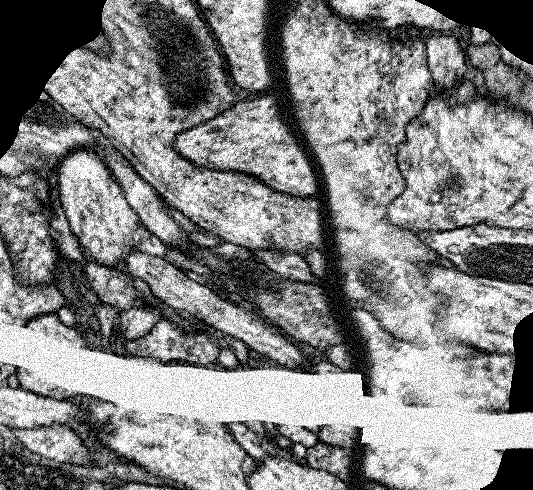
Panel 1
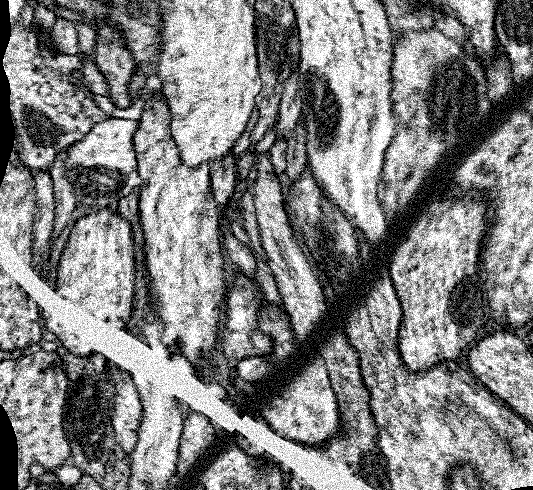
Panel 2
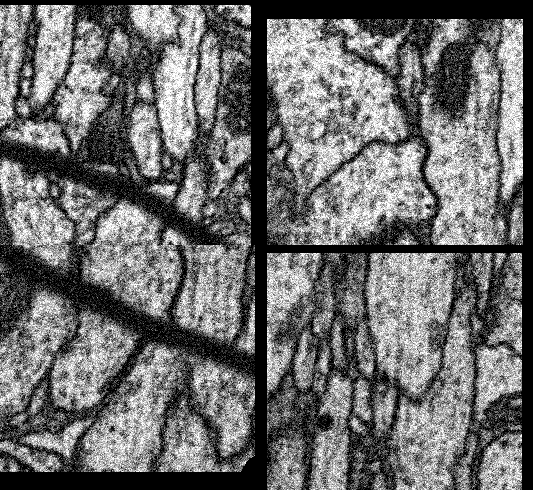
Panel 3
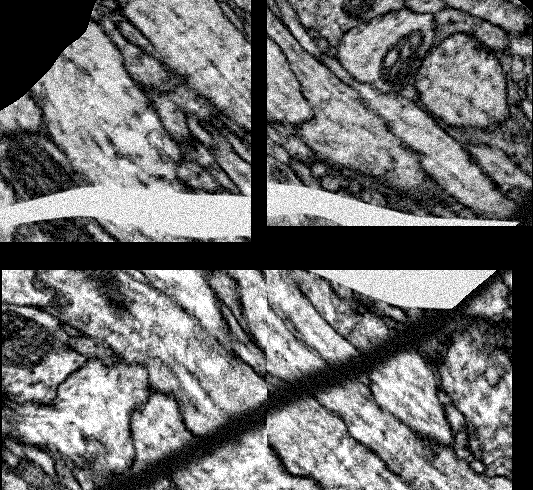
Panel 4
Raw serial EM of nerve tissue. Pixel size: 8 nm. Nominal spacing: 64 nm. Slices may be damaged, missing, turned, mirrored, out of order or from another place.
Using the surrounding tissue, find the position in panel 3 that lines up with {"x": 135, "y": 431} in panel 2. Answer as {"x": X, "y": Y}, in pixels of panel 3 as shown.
{"x": 199, "y": 119}

